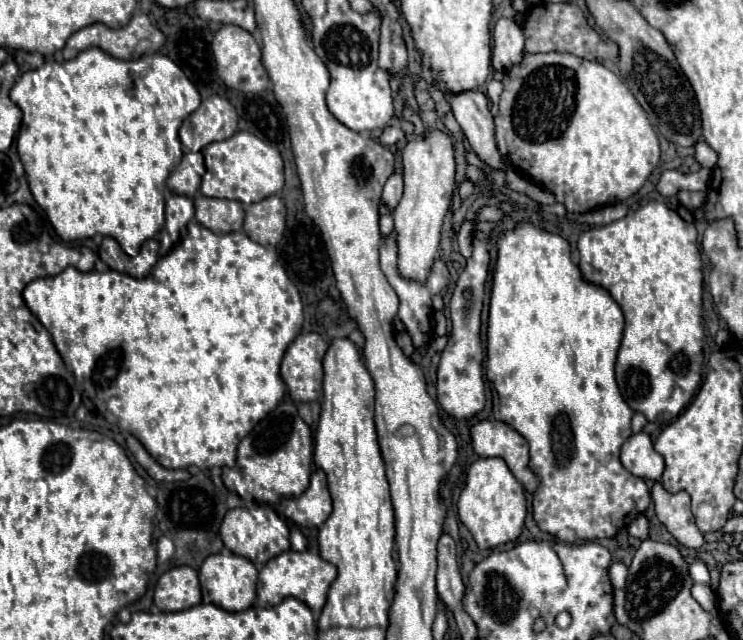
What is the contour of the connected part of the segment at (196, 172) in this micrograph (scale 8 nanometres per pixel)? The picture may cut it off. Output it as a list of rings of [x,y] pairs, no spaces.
[[[190,152],[176,166],[176,170],[168,178],[168,188],[182,196],[194,196],[200,188],[201,179],[206,171],[201,152]]]

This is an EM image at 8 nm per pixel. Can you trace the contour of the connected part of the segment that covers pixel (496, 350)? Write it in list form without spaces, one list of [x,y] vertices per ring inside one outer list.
[[[530,222],[518,224],[512,232],[506,232],[498,240],[498,262],[492,282],[492,298],[490,298],[490,316],[488,316],[487,346],[486,346],[486,378],[492,382],[493,388],[498,394],[499,409],[493,411],[494,420],[510,424],[516,432],[520,432],[528,444],[530,444],[530,470],[542,478],[538,480],[538,488],[532,494],[532,518],[538,524],[538,528],[560,542],[578,542],[578,540],[598,540],[598,538],[614,538],[624,526],[628,526],[636,516],[644,514],[644,510],[650,504],[650,490],[646,482],[634,474],[630,474],[622,462],[620,462],[620,448],[632,434],[631,419],[632,410],[626,406],[616,378],[614,378],[614,364],[616,364],[616,352],[622,340],[624,330],[624,316],[620,306],[614,302],[614,298],[600,286],[584,282],[578,266],[570,260],[570,244],[562,236],[542,232],[540,228],[532,226]]]

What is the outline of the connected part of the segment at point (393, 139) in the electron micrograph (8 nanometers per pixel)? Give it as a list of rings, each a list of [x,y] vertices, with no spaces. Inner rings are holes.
[[[388,126],[388,128],[384,128],[384,132],[382,132],[382,136],[380,136],[380,144],[384,144],[384,146],[392,146],[392,144],[396,144],[402,136],[404,136],[402,128]]]

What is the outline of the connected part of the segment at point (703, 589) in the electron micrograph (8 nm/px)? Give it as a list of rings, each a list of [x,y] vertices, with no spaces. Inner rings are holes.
[[[694,584],[692,586],[692,596],[706,612],[714,612],[716,610],[716,596],[714,596],[712,588],[708,588],[704,584]]]

